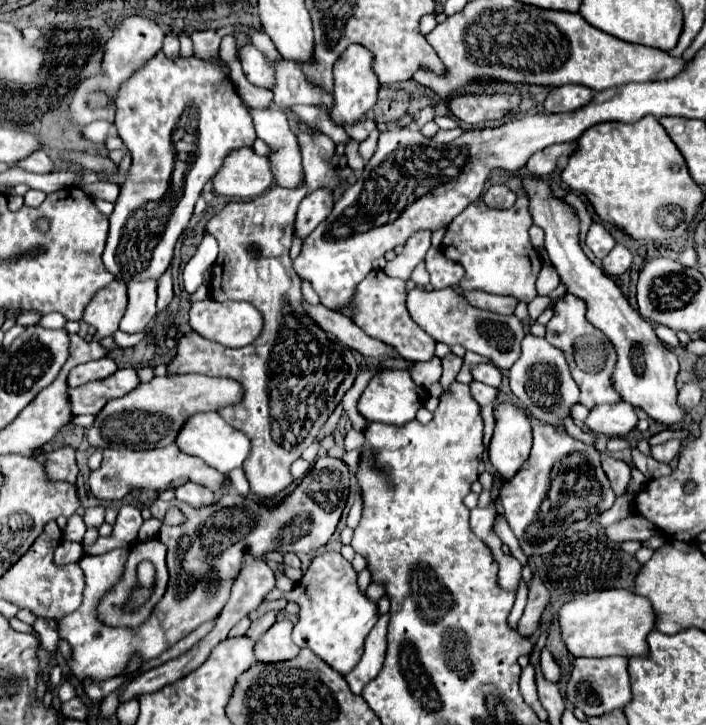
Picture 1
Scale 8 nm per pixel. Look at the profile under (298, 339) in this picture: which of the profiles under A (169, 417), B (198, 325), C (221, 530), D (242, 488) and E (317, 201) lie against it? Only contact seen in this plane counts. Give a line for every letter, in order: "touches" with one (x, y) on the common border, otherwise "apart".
A: touches (215, 376)
B: touches (254, 307)
C: touches (259, 497)
D: touches (246, 479)
E: touches (297, 211)

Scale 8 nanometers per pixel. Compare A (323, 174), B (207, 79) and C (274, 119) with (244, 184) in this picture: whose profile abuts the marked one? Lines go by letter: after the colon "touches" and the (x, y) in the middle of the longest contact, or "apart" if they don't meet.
A: apart
B: touches (227, 157)
C: touches (272, 170)

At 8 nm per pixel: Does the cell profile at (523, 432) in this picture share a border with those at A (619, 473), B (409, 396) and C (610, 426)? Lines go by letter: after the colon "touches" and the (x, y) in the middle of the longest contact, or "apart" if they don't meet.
A: apart
B: apart
C: apart

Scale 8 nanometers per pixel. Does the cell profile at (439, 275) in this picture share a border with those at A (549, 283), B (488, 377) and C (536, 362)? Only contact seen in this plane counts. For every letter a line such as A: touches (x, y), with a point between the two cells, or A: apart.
A: apart
B: apart
C: apart

